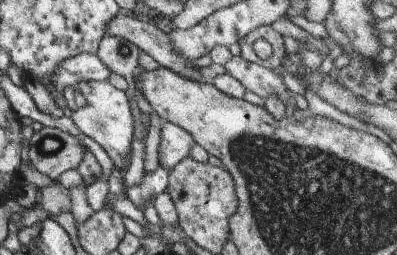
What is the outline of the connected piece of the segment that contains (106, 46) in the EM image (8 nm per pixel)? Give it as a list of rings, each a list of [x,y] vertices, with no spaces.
[[[103,35],[95,55],[110,71],[123,76],[131,86],[138,54],[138,46],[131,41],[123,37]]]

